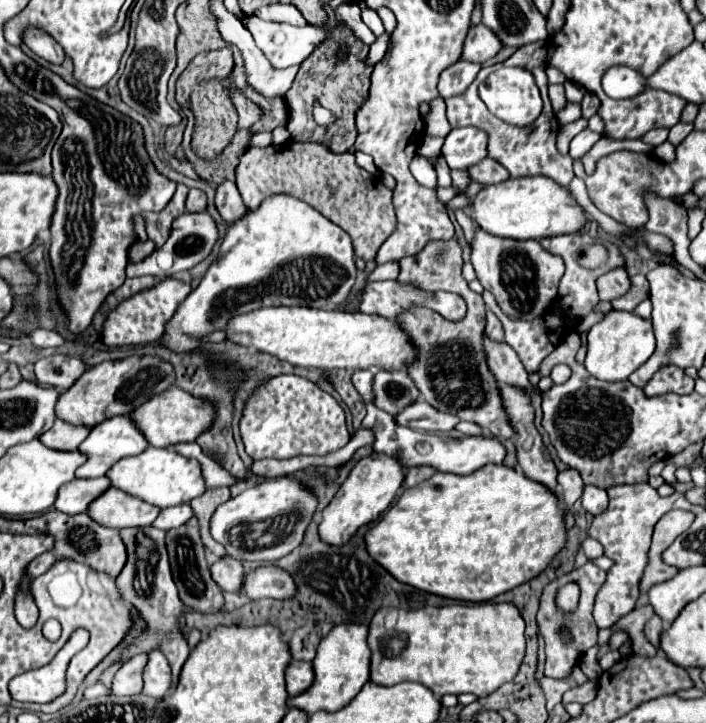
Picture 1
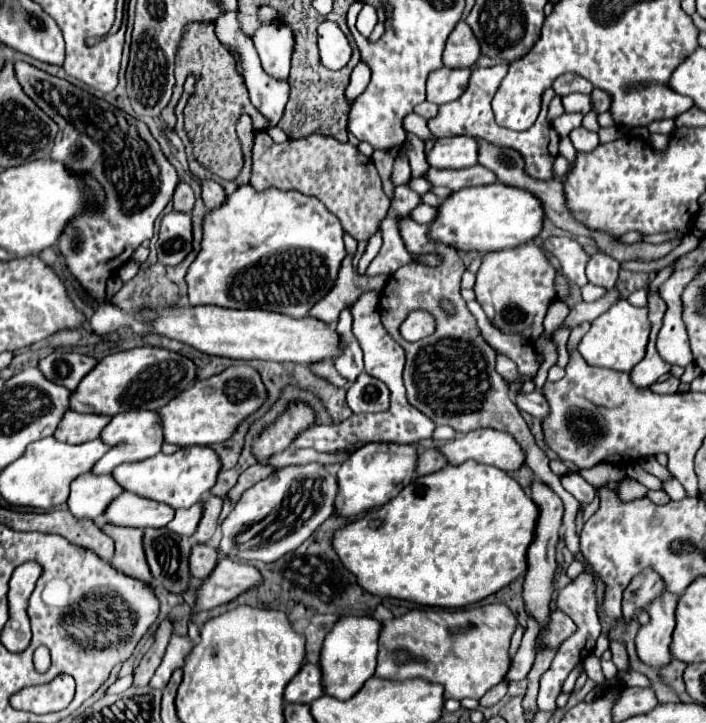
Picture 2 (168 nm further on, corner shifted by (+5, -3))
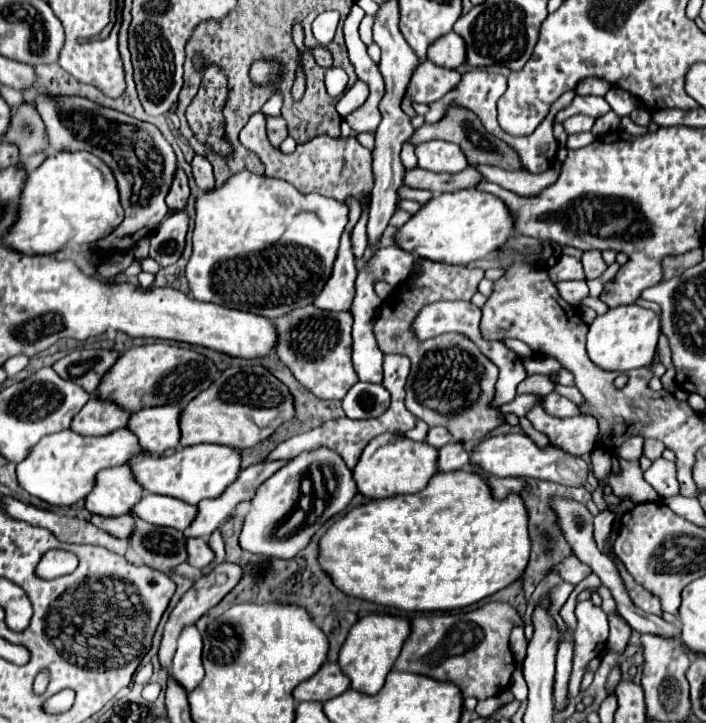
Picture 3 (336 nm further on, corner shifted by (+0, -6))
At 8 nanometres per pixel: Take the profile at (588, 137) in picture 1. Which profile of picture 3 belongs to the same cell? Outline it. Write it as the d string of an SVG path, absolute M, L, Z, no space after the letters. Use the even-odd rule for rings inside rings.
M586 132L586 134L570 134L568 142L566 142L566 148L568 150L578 150L582 146L588 146L592 140L594 140L594 136L590 132Z

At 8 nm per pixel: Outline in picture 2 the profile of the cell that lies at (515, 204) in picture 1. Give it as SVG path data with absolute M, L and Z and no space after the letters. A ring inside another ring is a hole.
M493 183L461 189L447 197L443 205L439 205L439 215L433 221L429 235L455 249L489 253L533 241L543 229L543 219L545 211L541 209L541 201L537 201L537 197L533 197L527 189Z

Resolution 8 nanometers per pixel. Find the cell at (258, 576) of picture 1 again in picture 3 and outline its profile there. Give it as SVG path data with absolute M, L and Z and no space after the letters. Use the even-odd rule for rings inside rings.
M224 562L224 564L216 566L216 570L212 574L202 576L200 580L196 580L194 586L182 596L182 600L178 602L178 606L170 612L170 618L168 618L166 628L164 628L164 638L162 638L162 644L160 644L160 652L158 652L158 658L160 658L160 664L162 664L164 670L170 668L170 664L172 664L172 656L176 652L176 640L178 640L182 628L186 624L194 624L200 616L204 616L210 608L214 608L238 584L240 578L242 578L240 566L238 564L232 564L232 562Z

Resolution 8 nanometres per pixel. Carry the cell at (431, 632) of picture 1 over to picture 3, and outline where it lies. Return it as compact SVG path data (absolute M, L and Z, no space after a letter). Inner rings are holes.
M488 602L462 614L428 614L412 620L412 634L406 640L394 670L450 680L462 688L464 696L486 700L508 688L514 672L514 656L508 646L514 624L522 624L520 614L506 602Z

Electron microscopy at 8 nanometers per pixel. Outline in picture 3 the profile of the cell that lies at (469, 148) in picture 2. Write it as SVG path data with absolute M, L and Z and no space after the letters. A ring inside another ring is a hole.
M432 140L426 144L418 144L416 158L418 158L418 166L430 172L454 174L468 166L468 160L462 154L462 150L456 144L450 144L444 140Z

